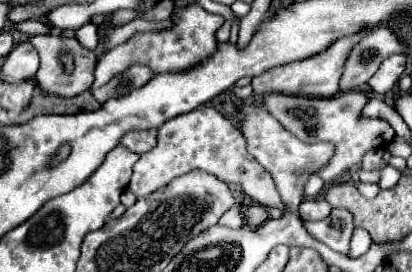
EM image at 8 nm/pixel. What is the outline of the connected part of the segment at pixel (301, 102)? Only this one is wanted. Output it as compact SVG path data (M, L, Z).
M351 90L351 92L339 92L331 98L307 98L307 96L295 96L295 94L265 94L261 98L265 110L277 118L291 134L295 134L299 140L305 140L307 144L315 142L333 142L335 154L325 164L325 168L319 168L315 174L323 178L325 184L331 184L341 172L353 168L355 164L361 164L363 156L373 150L381 136L385 134L391 124L385 118L373 118L373 120L361 120L361 108L367 102L367 96Z

